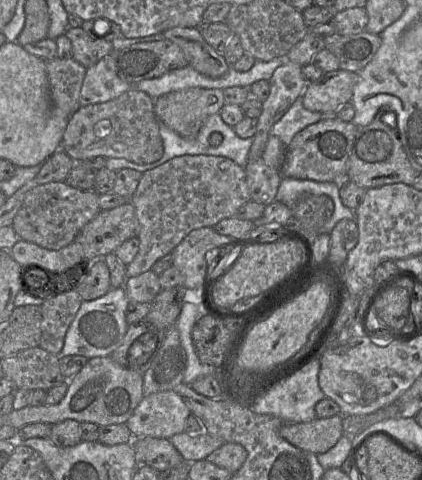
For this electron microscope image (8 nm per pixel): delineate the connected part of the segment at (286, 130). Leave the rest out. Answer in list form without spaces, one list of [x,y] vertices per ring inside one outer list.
[[[302,95],[299,96],[295,102],[290,106],[290,108],[286,111],[286,113],[281,117],[279,121],[277,121],[272,129],[271,135],[278,137],[281,142],[287,147],[291,142],[292,138],[305,127],[314,124],[322,119],[325,119],[327,116],[332,115],[324,115],[320,112],[307,110],[302,103]]]

